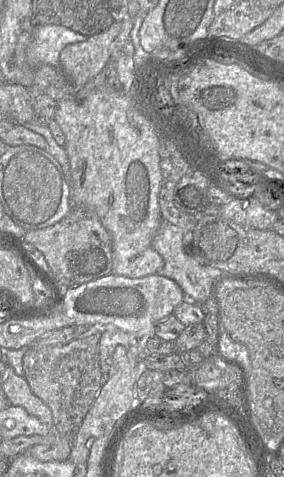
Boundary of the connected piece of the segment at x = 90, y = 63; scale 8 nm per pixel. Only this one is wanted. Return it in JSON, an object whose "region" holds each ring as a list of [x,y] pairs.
{"region":[[[114,21],[104,32],[92,35],[84,42],[68,44],[61,51],[61,68],[76,91],[104,69],[110,57],[110,46],[120,30],[121,22]]]}

